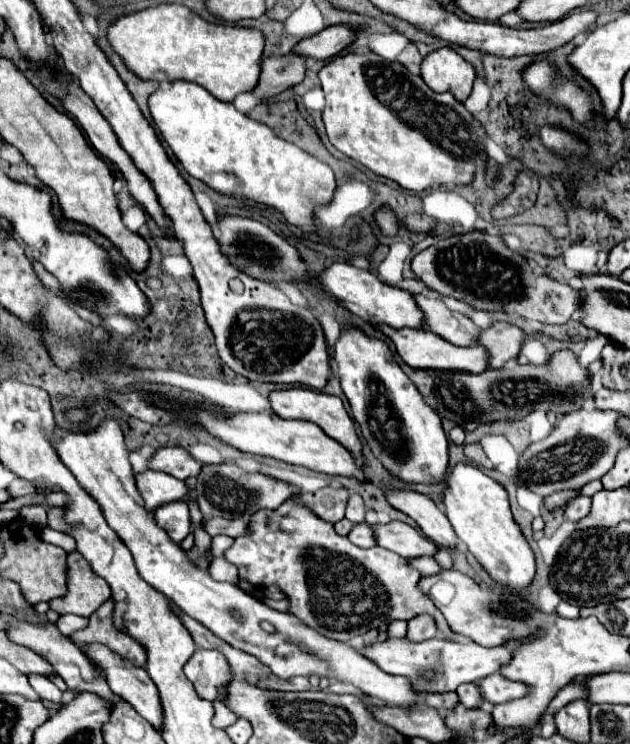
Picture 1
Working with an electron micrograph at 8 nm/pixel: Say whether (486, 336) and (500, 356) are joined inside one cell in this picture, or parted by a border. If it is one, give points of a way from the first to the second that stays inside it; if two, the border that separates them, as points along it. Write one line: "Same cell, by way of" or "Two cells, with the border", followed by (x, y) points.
Same cell, by way of (497, 346)

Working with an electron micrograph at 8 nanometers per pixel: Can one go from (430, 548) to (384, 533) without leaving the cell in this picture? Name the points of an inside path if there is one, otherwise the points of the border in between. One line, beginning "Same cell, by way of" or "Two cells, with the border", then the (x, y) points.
Same cell, by way of (408, 542)

